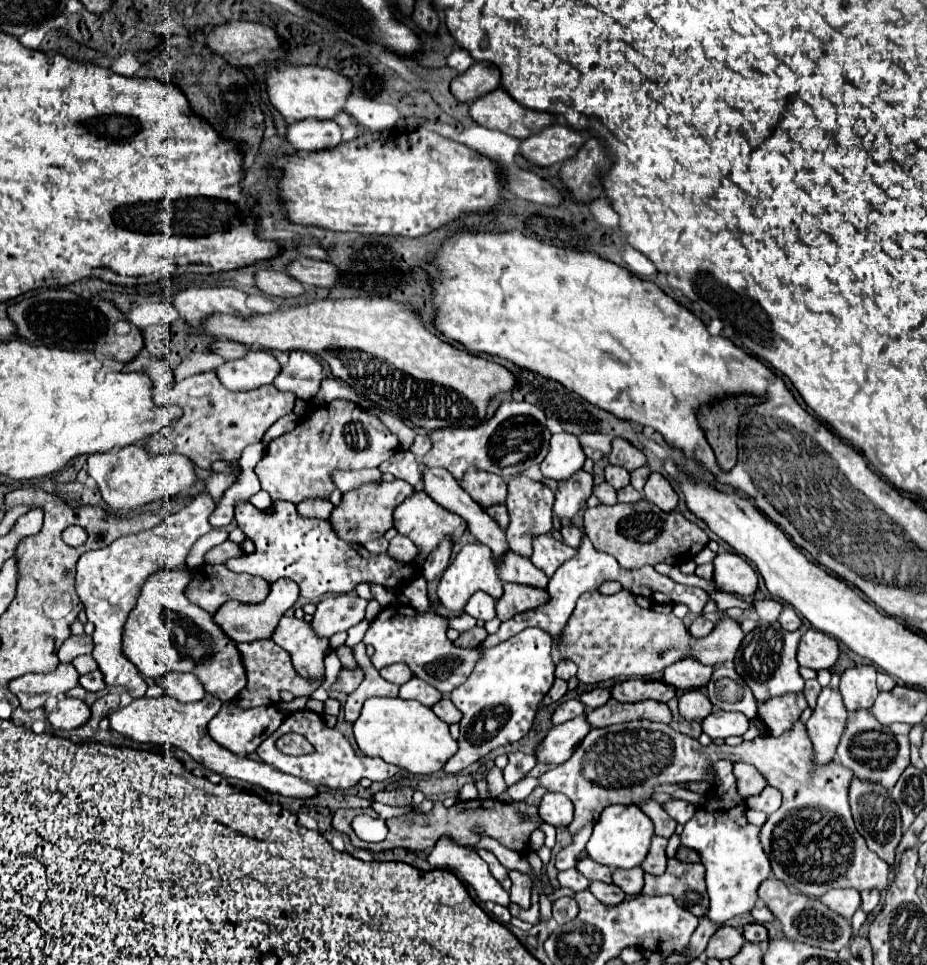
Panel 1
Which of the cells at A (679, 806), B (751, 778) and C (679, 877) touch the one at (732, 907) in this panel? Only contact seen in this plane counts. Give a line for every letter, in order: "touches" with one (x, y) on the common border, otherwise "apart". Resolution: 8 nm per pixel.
A: touches (691, 816)
B: touches (735, 782)
C: touches (706, 887)

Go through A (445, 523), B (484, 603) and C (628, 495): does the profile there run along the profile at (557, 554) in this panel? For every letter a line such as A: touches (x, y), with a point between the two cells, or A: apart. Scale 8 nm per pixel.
A: apart
B: apart
C: apart

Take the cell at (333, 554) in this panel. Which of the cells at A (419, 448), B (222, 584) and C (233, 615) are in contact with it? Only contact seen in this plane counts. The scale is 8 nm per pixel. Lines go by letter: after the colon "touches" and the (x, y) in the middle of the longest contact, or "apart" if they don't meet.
A: apart
B: touches (248, 573)
C: touches (292, 580)

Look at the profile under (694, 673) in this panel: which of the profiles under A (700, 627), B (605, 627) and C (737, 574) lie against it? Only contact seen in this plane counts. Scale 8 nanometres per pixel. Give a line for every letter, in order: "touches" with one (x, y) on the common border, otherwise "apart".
A: apart
B: touches (691, 657)
C: apart

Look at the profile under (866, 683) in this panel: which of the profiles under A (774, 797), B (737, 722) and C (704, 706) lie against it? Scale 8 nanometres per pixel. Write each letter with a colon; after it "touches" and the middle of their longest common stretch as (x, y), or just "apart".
A: apart
B: apart
C: apart

